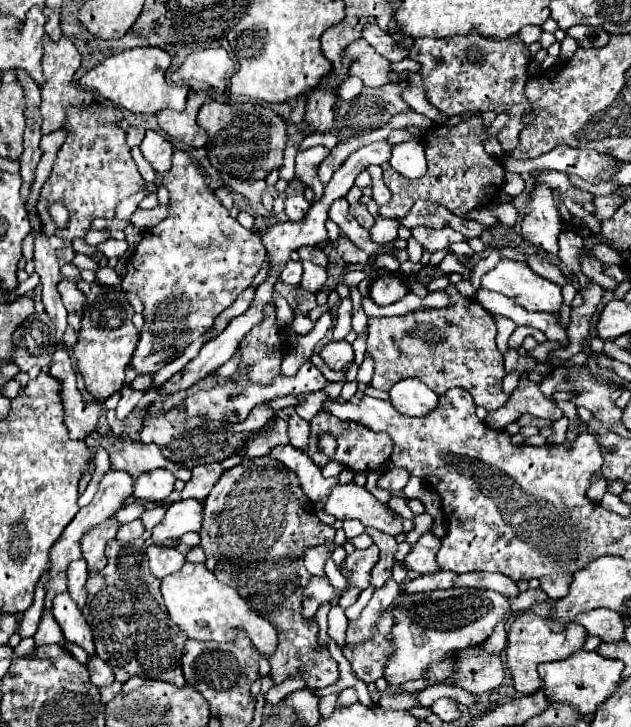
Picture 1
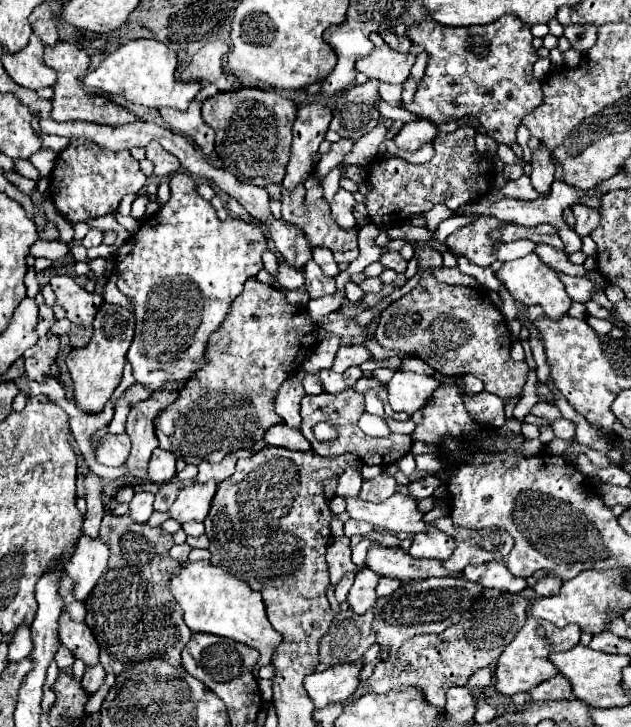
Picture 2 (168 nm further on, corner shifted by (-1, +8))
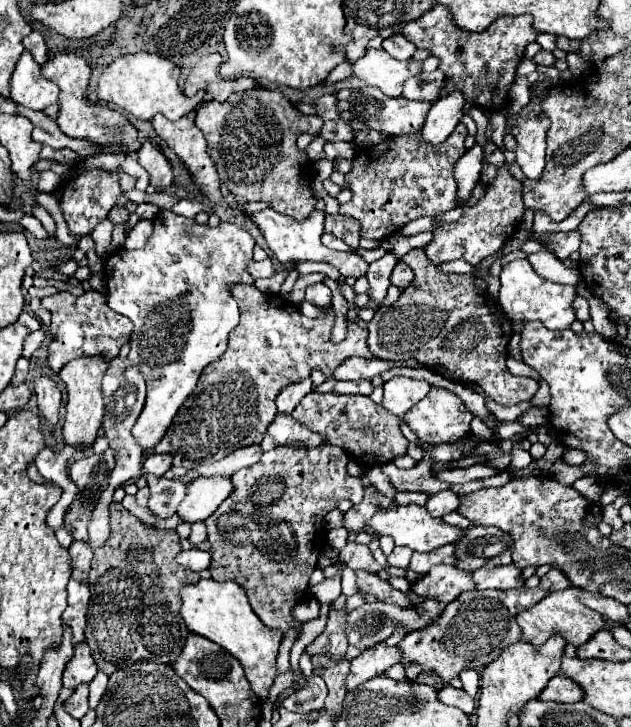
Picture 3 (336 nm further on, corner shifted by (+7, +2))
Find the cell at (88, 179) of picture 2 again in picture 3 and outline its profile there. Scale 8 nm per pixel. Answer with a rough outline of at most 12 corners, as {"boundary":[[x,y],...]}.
{"boundary":[[115,172],[59,186],[69,232],[89,234],[121,196]]}

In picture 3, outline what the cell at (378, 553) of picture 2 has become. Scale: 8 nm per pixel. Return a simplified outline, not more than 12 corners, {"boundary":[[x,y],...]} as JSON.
{"boundary":[[435,566],[411,586],[441,604],[475,590],[469,570]]}

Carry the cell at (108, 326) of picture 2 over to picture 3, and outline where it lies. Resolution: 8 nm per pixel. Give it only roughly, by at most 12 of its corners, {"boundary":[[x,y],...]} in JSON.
{"boundary":[[103,358],[71,360],[63,440],[91,448],[103,420]]}

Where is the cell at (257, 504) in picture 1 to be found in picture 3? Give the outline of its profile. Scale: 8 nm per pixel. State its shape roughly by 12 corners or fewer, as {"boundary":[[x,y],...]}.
{"boundary":[[333,444],[277,446],[205,520],[213,580],[287,632],[325,546],[363,500]]}

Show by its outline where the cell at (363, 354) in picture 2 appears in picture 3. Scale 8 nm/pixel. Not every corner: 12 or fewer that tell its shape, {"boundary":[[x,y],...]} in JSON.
{"boundary":[[347,358],[337,380],[375,378],[391,368],[423,368],[417,360],[387,362],[381,358]]}

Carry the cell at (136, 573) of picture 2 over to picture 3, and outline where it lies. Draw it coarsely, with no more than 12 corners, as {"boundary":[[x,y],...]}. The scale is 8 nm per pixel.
{"boundary":[[111,502],[85,636],[105,674],[173,664],[189,636],[175,530]]}

